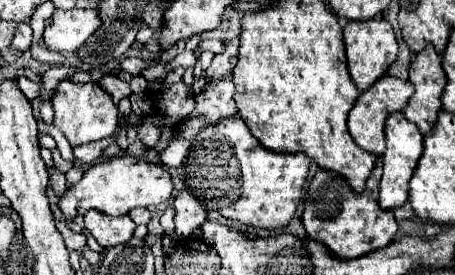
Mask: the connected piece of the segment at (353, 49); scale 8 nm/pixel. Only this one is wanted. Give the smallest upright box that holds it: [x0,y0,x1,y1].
[343,18,397,92]

